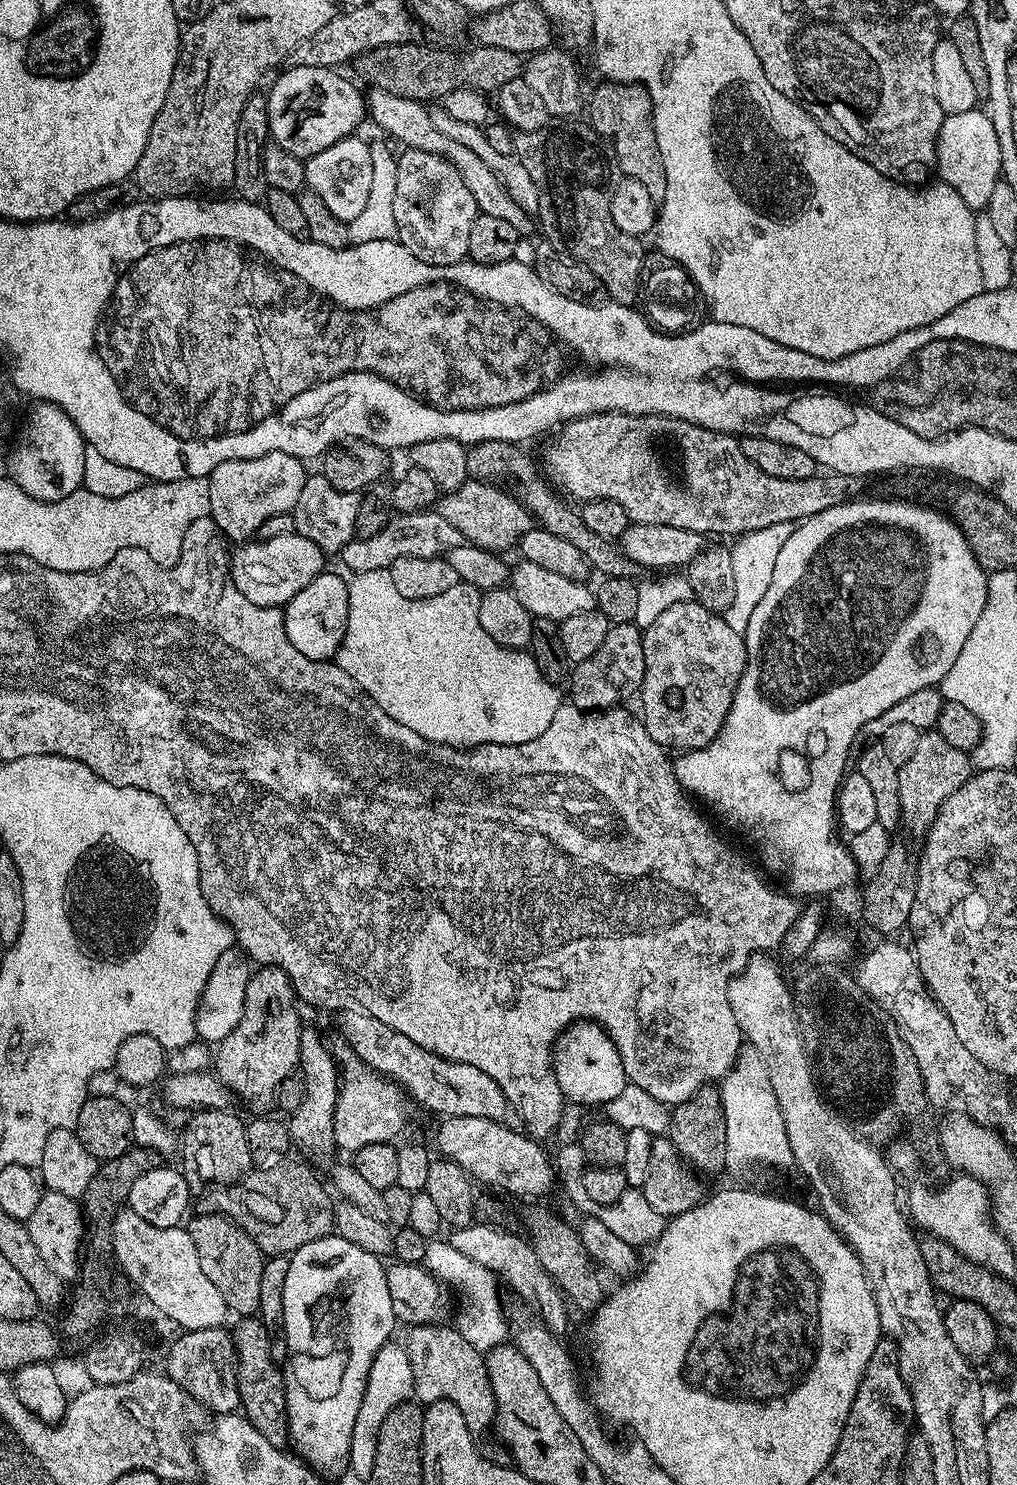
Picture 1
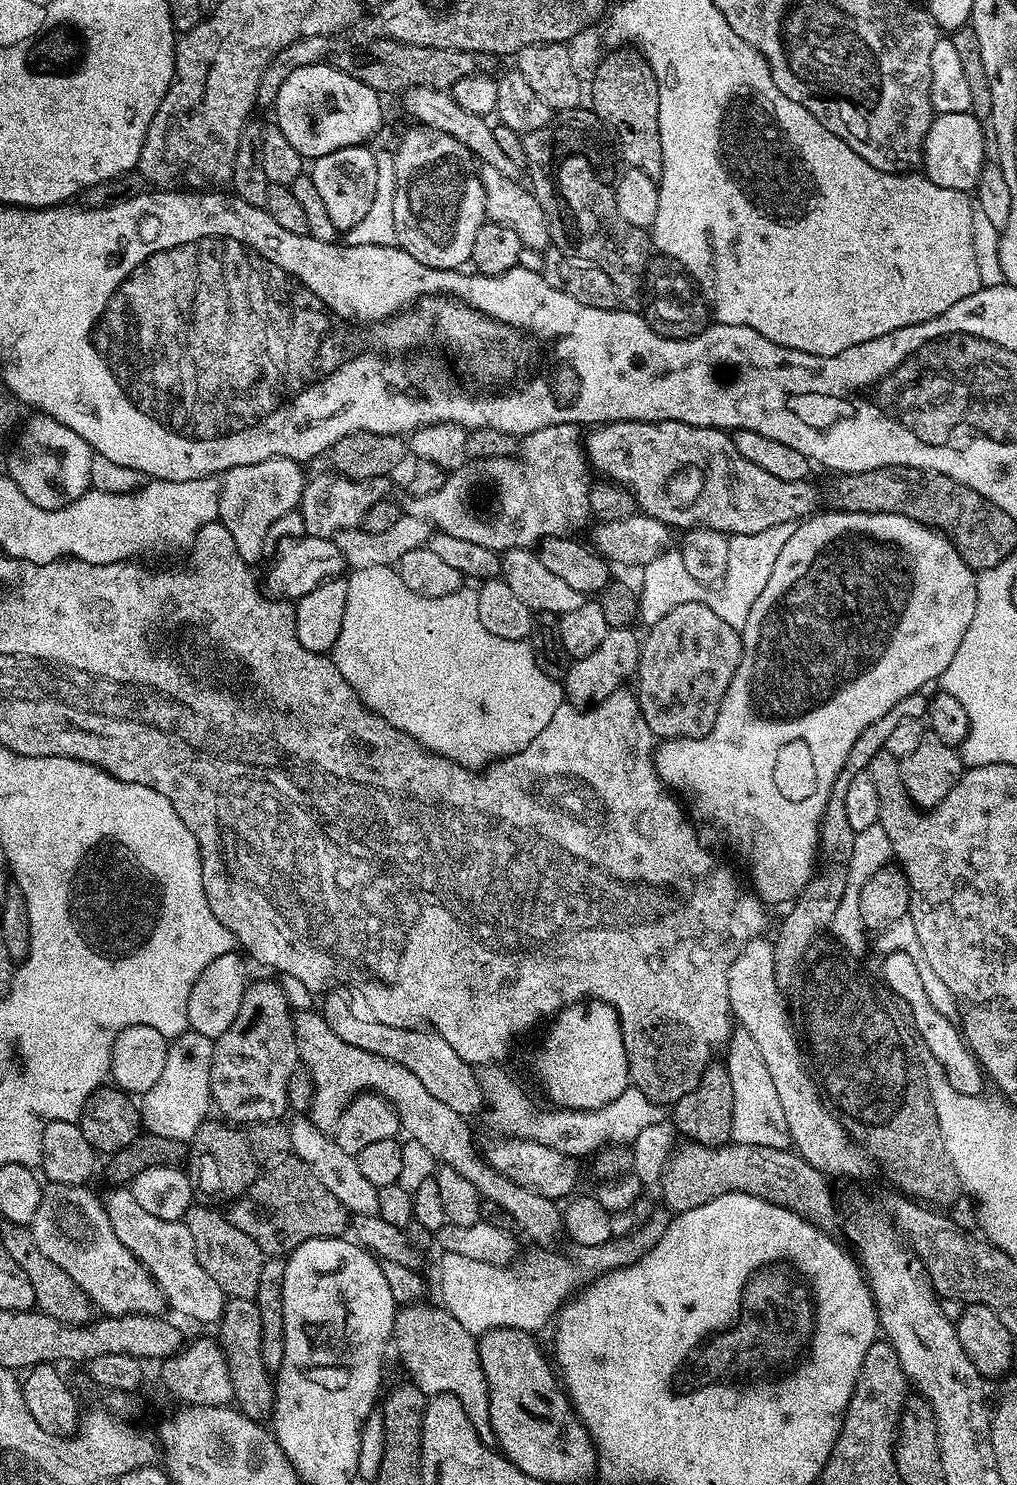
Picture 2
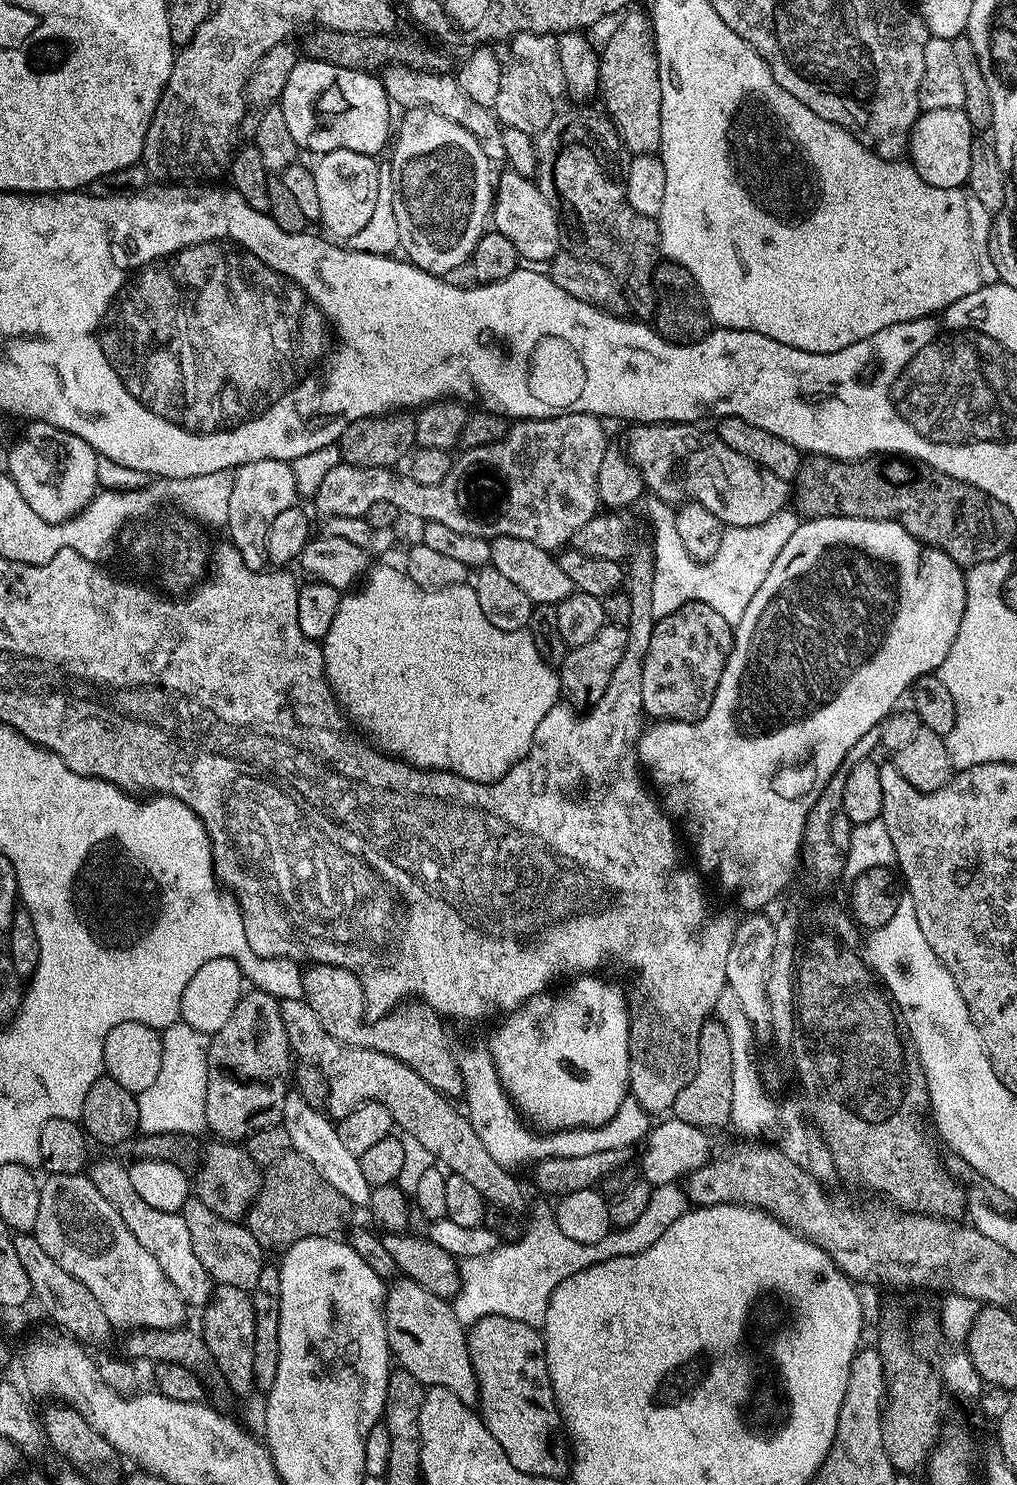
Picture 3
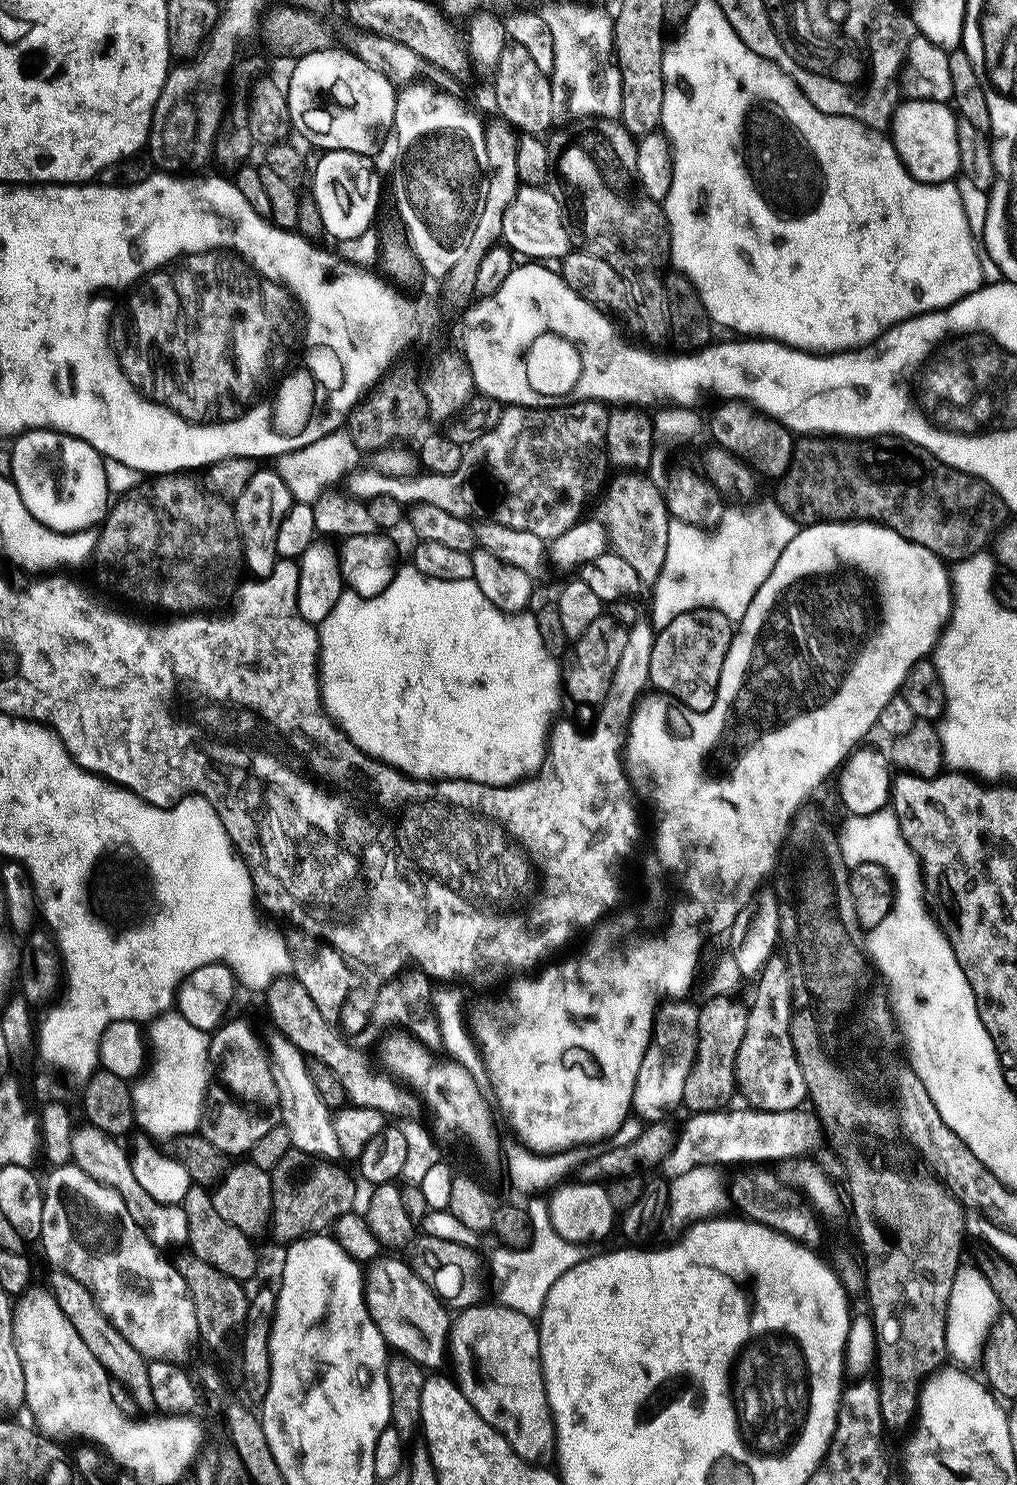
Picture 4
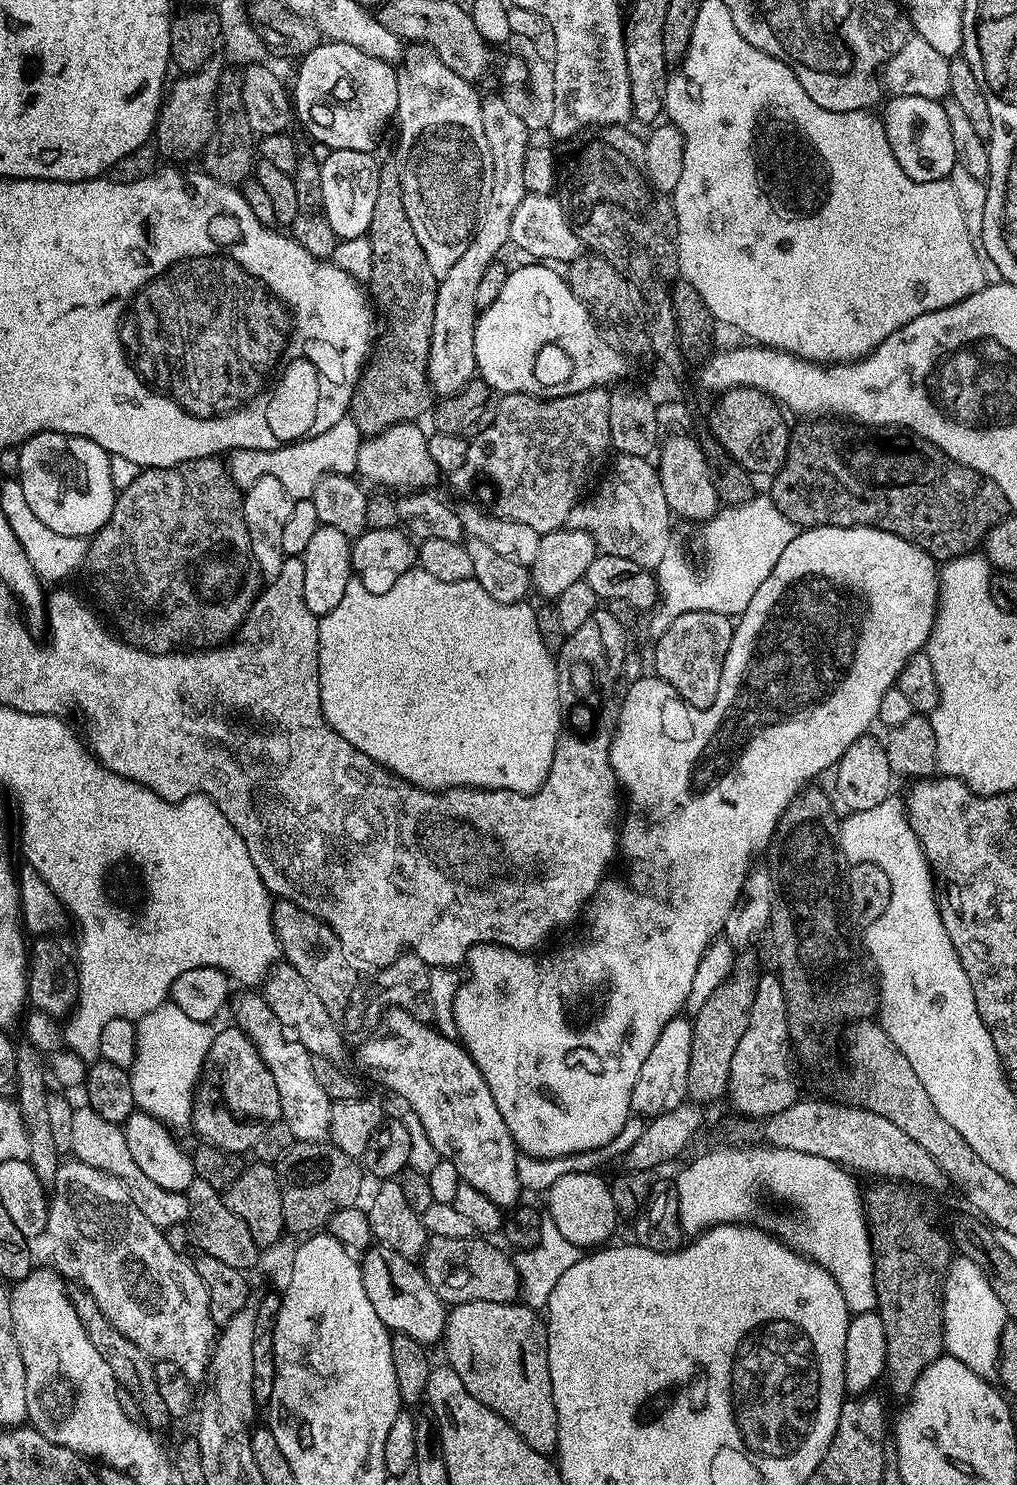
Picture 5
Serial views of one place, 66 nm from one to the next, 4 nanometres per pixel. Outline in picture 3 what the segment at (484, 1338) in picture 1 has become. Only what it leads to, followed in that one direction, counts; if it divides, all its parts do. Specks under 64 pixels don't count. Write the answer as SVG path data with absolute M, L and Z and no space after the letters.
M675 1183L657 1187L641 1217L628 1228L611 1229L598 1242L584 1243L565 1236L551 1214L538 1215L519 1239L499 1245L490 1253L459 1261L459 1290L452 1300L461 1324L471 1326L482 1317L506 1317L541 1329L553 1290L574 1274L610 1258L630 1257L652 1248L686 1210L683 1187Z

